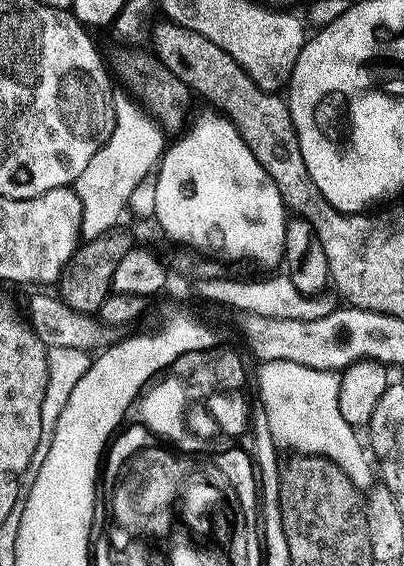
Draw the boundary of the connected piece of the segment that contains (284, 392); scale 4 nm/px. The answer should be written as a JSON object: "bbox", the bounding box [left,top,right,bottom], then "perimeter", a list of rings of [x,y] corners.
{"bbox":[256,363,376,491],"perimeter":[[[265,363],[262,369],[256,373],[256,393],[264,403],[264,411],[268,415],[270,430],[274,436],[275,445],[283,450],[291,449],[294,455],[305,455],[307,457],[326,457],[332,463],[336,463],[356,483],[356,487],[363,491],[369,491],[376,485],[376,465],[368,452],[367,446],[358,438],[359,430],[344,419],[340,413],[340,383],[341,376],[338,373],[318,371],[312,367],[300,367],[300,363]]]}

